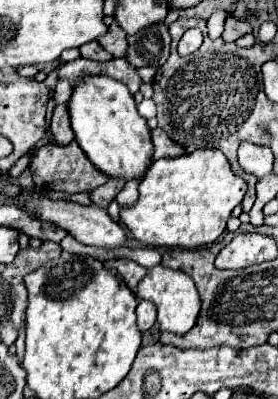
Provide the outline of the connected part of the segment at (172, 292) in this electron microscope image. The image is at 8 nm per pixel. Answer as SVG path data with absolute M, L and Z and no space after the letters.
M153 266L147 270L145 280L141 280L141 284L137 286L137 298L141 300L151 300L157 306L157 324L159 330L163 332L171 332L177 336L187 334L197 320L199 308L201 308L201 300L197 294L197 288L193 284L193 280L179 270L169 270L165 266Z

